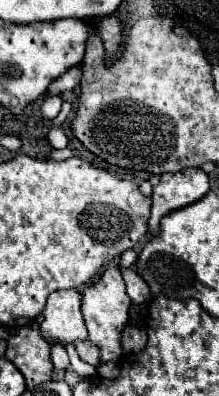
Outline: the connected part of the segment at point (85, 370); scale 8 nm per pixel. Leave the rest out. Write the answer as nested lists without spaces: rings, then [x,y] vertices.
[[[69,345],[65,346],[68,354],[70,355],[70,363],[74,371],[78,374],[81,378],[91,378],[92,376],[97,376],[97,373],[95,375],[93,374],[94,371],[96,372],[96,367],[84,362],[81,360],[81,358],[78,356],[76,349],[74,346]]]

